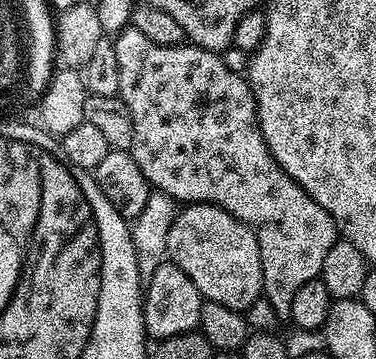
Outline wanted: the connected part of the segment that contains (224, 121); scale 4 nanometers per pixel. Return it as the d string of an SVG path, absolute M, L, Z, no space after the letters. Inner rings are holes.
M132 26L118 32L113 40L119 62L119 95L135 126L132 154L143 170L143 178L156 191L166 192L185 204L214 204L239 218L255 234L263 266L264 299L275 306L275 314L288 318L291 301L307 282L318 279L327 250L338 240L337 223L275 162L257 125L257 103L249 81L228 68L216 52L198 48L192 42L161 46Z

